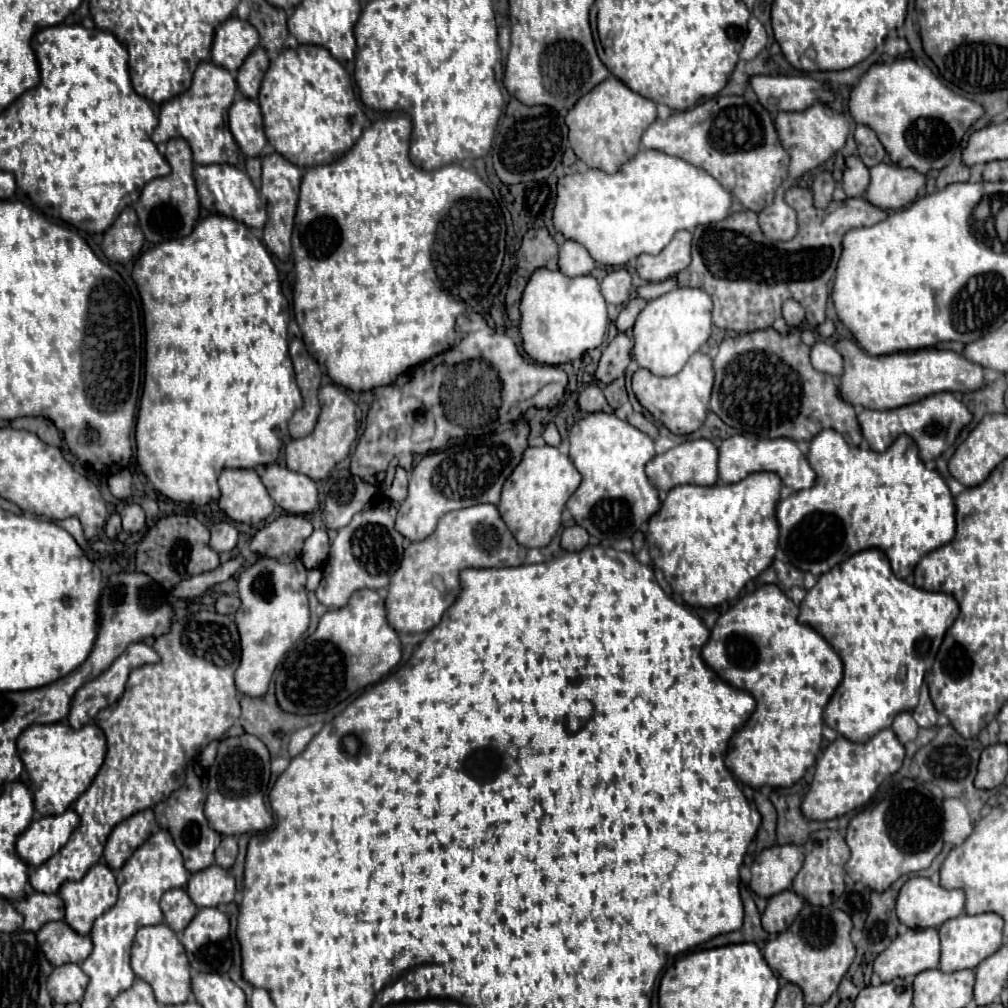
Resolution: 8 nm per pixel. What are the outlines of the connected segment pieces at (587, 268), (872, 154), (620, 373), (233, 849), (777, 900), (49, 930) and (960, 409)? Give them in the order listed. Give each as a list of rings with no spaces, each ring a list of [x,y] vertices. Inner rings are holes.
[[[566,241],[560,247],[558,253],[558,271],[568,275],[568,277],[578,277],[578,275],[588,275],[594,269],[594,259],[590,257],[590,253],[574,243],[574,241]]]
[[[858,125],[856,131],[854,131],[854,141],[856,141],[856,147],[858,147],[858,155],[860,155],[860,159],[864,161],[866,167],[874,167],[884,159],[886,151],[884,151],[882,143],[878,141],[876,133],[870,127]]]
[[[618,333],[608,347],[604,349],[598,369],[596,369],[596,379],[602,383],[612,383],[618,377],[624,377],[624,371],[628,367],[628,363],[632,361],[630,357],[630,347],[632,347],[632,339],[626,337],[624,333]]]
[[[224,837],[222,843],[220,843],[220,847],[216,849],[214,863],[220,865],[220,867],[224,867],[224,869],[230,869],[232,863],[234,863],[234,859],[236,859],[236,855],[238,855],[238,843],[236,843],[236,839],[234,837]]]
[[[782,891],[768,899],[768,907],[762,913],[762,927],[772,935],[786,931],[794,923],[802,907],[804,899],[800,895],[796,895],[794,891]]]
[[[64,921],[46,923],[36,937],[46,959],[52,965],[82,963],[92,951],[92,939],[88,935],[76,933]]]
[[[936,393],[918,403],[904,405],[904,407],[890,409],[890,411],[864,409],[858,415],[862,435],[870,443],[872,451],[886,451],[894,443],[894,439],[904,433],[914,439],[914,443],[918,445],[920,459],[924,463],[928,463],[928,461],[936,459],[940,453],[944,453],[954,443],[960,429],[970,423],[970,419],[972,419],[972,413],[968,411],[968,407],[952,393]]]

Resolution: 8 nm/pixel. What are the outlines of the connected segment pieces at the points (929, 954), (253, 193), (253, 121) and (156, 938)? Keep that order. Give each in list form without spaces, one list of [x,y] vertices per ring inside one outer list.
[[[908,929],[904,935],[898,935],[876,959],[874,959],[874,973],[880,981],[892,981],[896,977],[910,977],[918,975],[926,969],[936,969],[940,961],[940,939],[936,929]]]
[[[196,165],[194,167],[194,179],[196,179],[196,189],[200,197],[200,205],[212,213],[212,207],[216,213],[232,217],[236,221],[242,221],[248,227],[262,229],[266,223],[266,205],[258,197],[256,187],[252,185],[250,177],[236,169],[234,165]]]
[[[240,97],[230,107],[228,127],[246,157],[260,157],[266,147],[266,135],[262,125],[262,113],[258,103],[248,97]]]
[[[160,923],[152,927],[142,927],[138,929],[134,943],[132,943],[132,955],[130,955],[130,965],[132,971],[136,973],[138,979],[146,981],[160,1005],[170,1005],[170,1003],[186,1003],[190,997],[190,963],[186,959],[186,951],[182,943],[178,941],[176,933]]]

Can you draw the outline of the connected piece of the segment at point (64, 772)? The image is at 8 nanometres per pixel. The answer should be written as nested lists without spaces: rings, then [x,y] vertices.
[[[68,723],[32,725],[18,739],[18,753],[30,779],[34,807],[40,815],[60,815],[88,789],[106,757],[106,739],[98,725],[72,729]]]

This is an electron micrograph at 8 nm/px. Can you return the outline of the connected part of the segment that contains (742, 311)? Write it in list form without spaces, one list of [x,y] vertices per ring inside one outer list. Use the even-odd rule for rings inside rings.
[[[790,187],[788,189],[788,205],[798,213],[798,235],[792,241],[770,241],[762,235],[758,217],[754,211],[736,211],[728,219],[720,223],[710,223],[704,227],[696,227],[692,239],[692,263],[680,271],[674,279],[678,287],[698,287],[704,289],[712,301],[712,323],[726,331],[744,331],[750,333],[754,329],[766,329],[772,325],[774,319],[782,317],[780,307],[786,299],[798,301],[804,311],[806,319],[812,327],[820,325],[826,319],[826,299],[828,299],[828,283],[836,273],[836,263],[842,253],[842,237],[846,231],[854,227],[870,227],[886,217],[886,211],[872,207],[864,197],[858,199],[844,199],[832,211],[820,211],[812,203],[812,193],[804,187]]]

